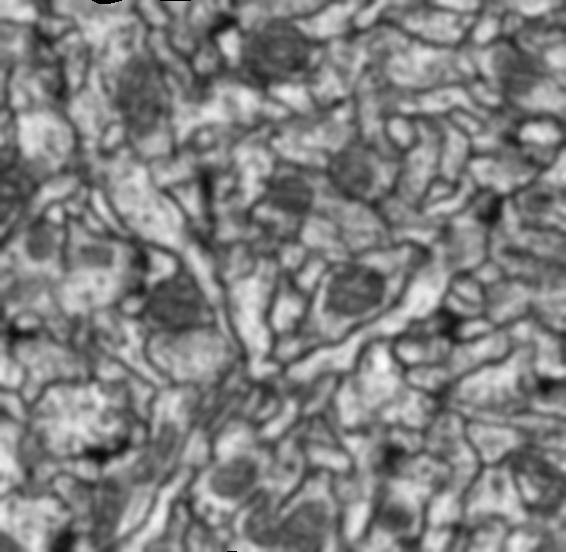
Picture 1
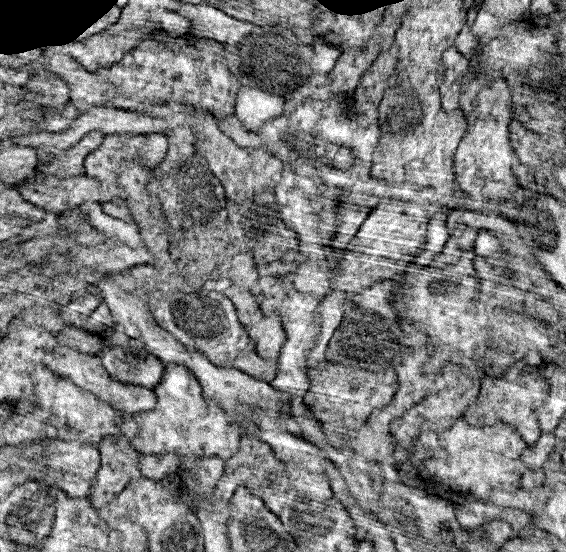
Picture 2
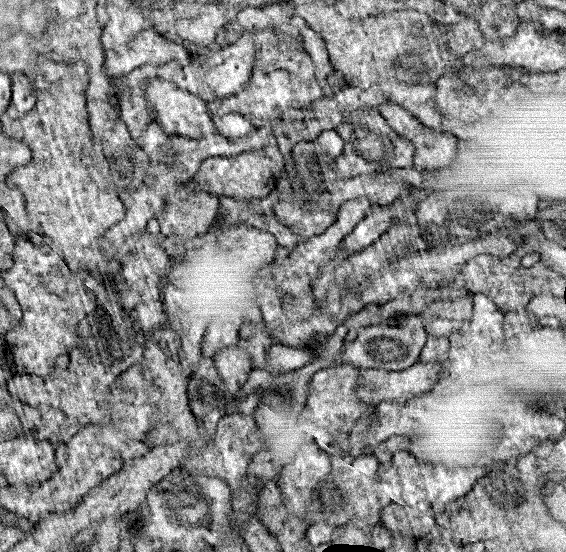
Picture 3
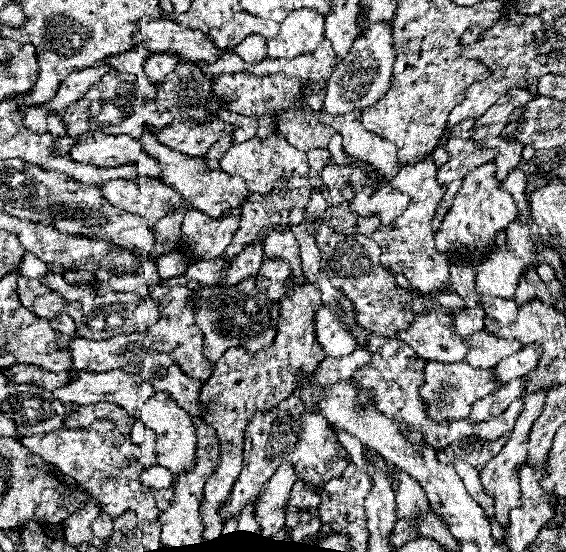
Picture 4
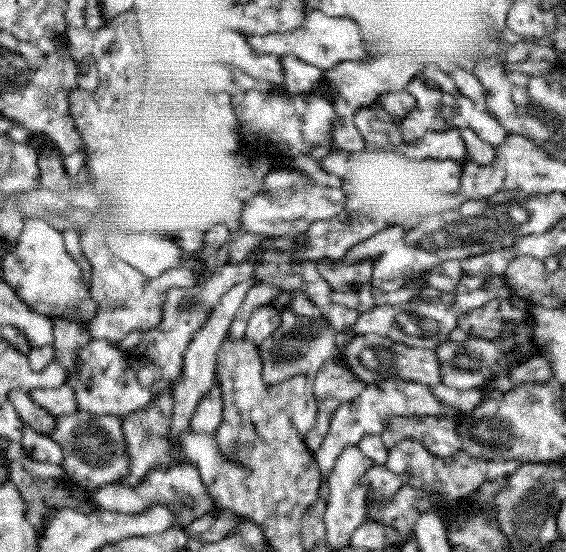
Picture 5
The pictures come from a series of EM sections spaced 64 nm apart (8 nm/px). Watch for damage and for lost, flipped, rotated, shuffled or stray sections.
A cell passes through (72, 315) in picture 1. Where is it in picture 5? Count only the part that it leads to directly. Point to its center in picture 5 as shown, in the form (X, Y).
(129, 301)

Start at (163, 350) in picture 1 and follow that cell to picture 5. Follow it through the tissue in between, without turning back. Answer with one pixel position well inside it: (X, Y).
(207, 415)

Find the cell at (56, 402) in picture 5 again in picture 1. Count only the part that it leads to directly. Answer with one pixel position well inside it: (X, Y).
(46, 361)

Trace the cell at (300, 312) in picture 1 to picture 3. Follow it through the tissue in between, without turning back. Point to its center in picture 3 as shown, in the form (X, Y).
(232, 364)

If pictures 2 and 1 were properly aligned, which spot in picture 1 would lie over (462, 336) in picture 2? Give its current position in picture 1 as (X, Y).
(86, 303)

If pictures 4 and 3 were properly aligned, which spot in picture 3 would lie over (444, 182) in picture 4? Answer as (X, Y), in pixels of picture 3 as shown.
(4, 268)

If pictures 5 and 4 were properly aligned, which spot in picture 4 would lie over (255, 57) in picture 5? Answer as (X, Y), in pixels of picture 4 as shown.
(279, 41)

